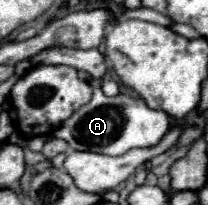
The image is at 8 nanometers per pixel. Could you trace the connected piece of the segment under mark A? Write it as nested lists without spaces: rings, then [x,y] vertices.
[[[94,81],[94,95],[92,99],[82,105],[68,121],[64,121],[56,131],[54,137],[64,139],[70,149],[74,151],[94,151],[104,155],[124,155],[128,149],[136,147],[152,147],[156,145],[170,129],[168,113],[160,109],[150,109],[144,99],[132,95],[116,95],[106,97],[98,81]]]

